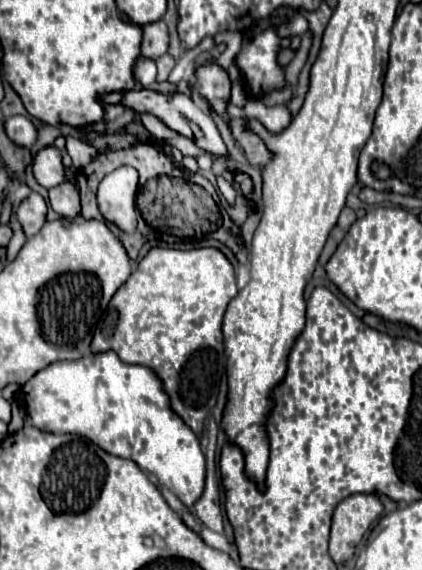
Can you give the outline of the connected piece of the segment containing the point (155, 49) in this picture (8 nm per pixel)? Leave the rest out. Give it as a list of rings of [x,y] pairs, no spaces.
[[[160,19],[160,21],[144,25],[142,31],[144,31],[142,57],[158,59],[160,55],[164,55],[166,49],[168,49],[168,29],[166,29],[166,23]]]

